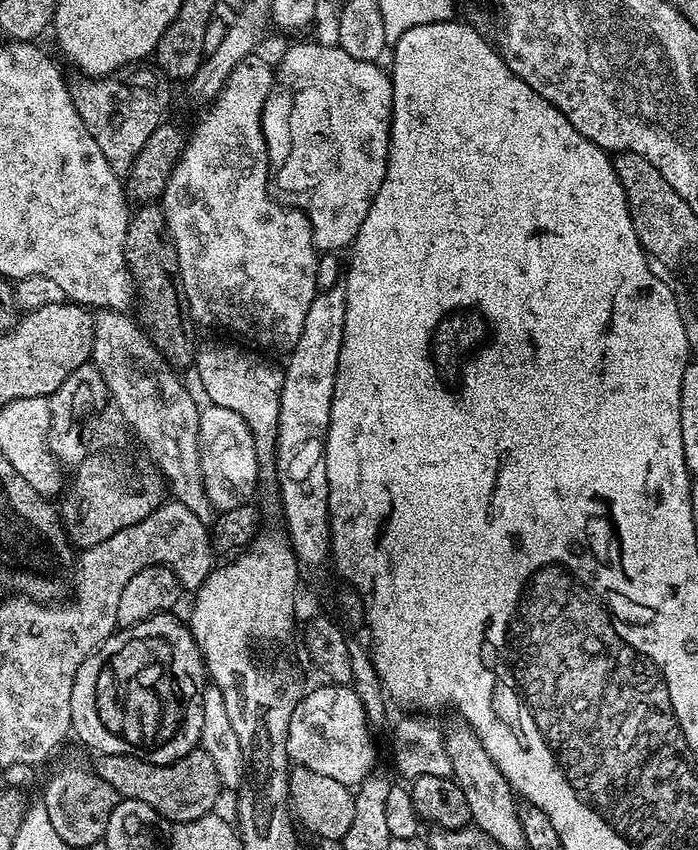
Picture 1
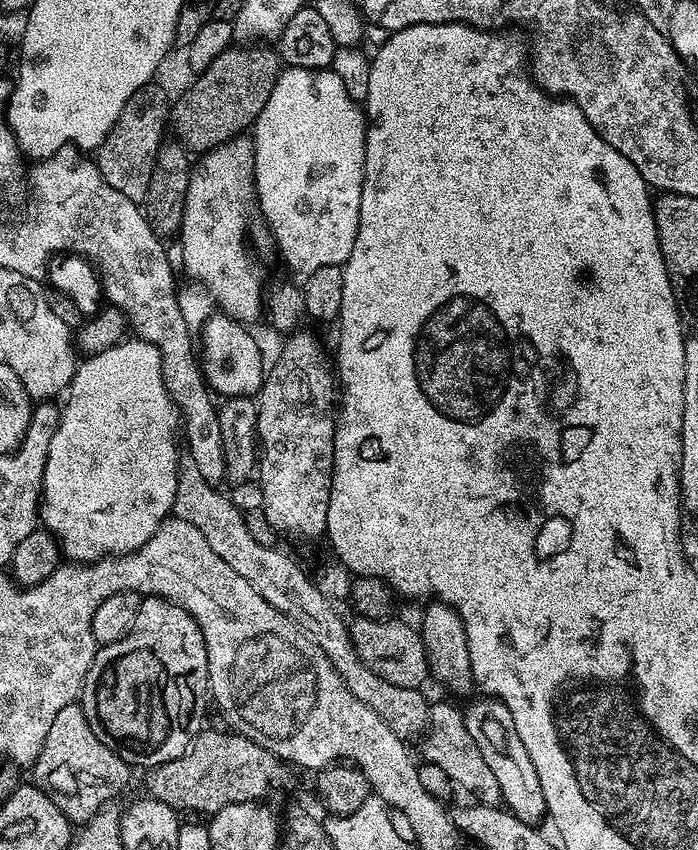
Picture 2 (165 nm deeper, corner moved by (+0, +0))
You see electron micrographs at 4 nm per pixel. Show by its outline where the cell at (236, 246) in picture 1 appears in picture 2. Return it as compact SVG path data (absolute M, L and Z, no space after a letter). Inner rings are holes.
M247 135L233 136L217 148L209 148L191 165L189 186L186 188L185 208L178 231L180 256L191 279L211 294L215 307L225 316L252 326L266 308L266 287L260 281L260 268L252 264L252 256L244 245L244 231L248 228L248 215L257 203L253 183L253 141Z

